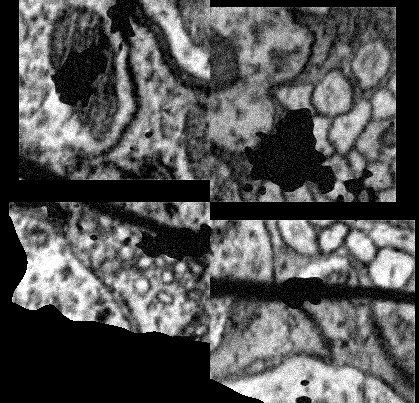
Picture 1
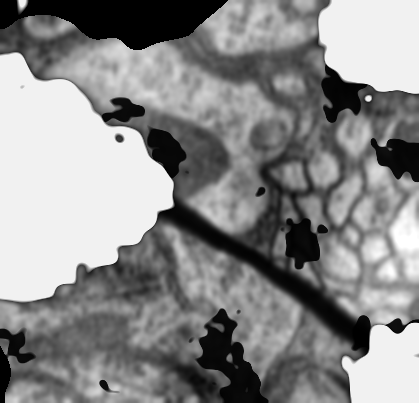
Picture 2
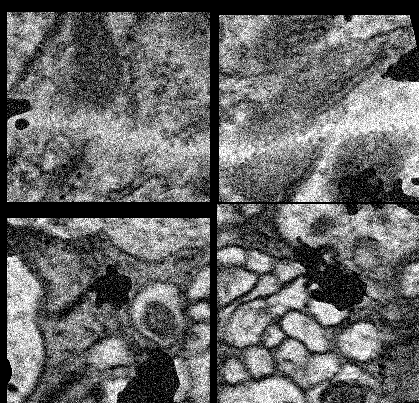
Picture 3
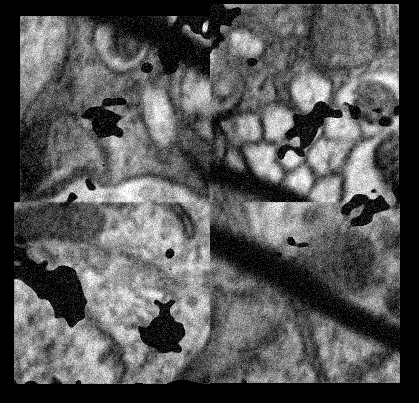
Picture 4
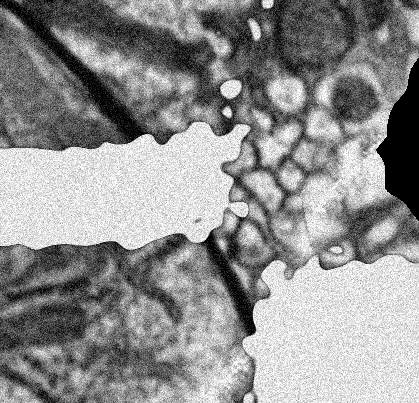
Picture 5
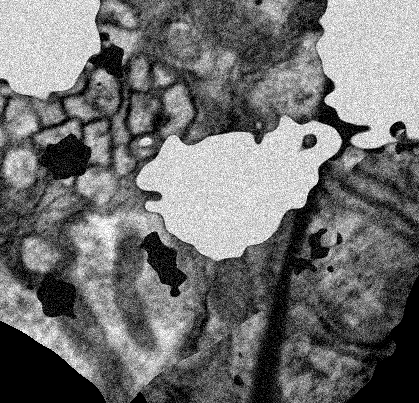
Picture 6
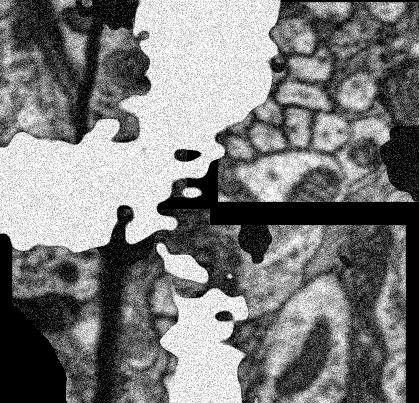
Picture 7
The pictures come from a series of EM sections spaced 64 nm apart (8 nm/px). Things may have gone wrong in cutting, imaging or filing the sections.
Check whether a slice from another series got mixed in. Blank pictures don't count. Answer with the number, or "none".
none

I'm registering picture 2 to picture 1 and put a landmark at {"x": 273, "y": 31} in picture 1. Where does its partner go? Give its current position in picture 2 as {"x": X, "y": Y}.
{"x": 255, "y": 112}

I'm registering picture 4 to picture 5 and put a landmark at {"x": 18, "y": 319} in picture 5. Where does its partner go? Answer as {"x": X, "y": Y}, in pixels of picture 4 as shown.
{"x": 39, "y": 212}

